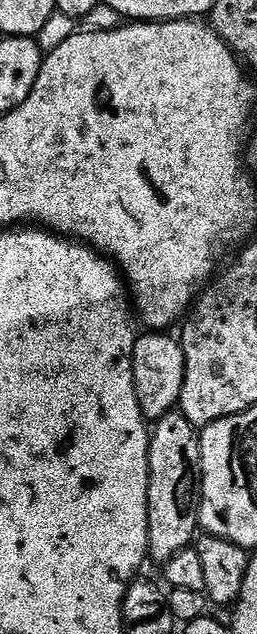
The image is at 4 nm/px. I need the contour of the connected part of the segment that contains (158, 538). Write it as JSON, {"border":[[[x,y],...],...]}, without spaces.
{"border":[[[183,414],[165,415],[162,419],[156,420],[149,436],[149,555],[157,558],[159,564],[167,564],[198,538],[201,526],[202,493],[203,465],[198,428],[193,427],[191,421],[187,421],[187,417]]]}

